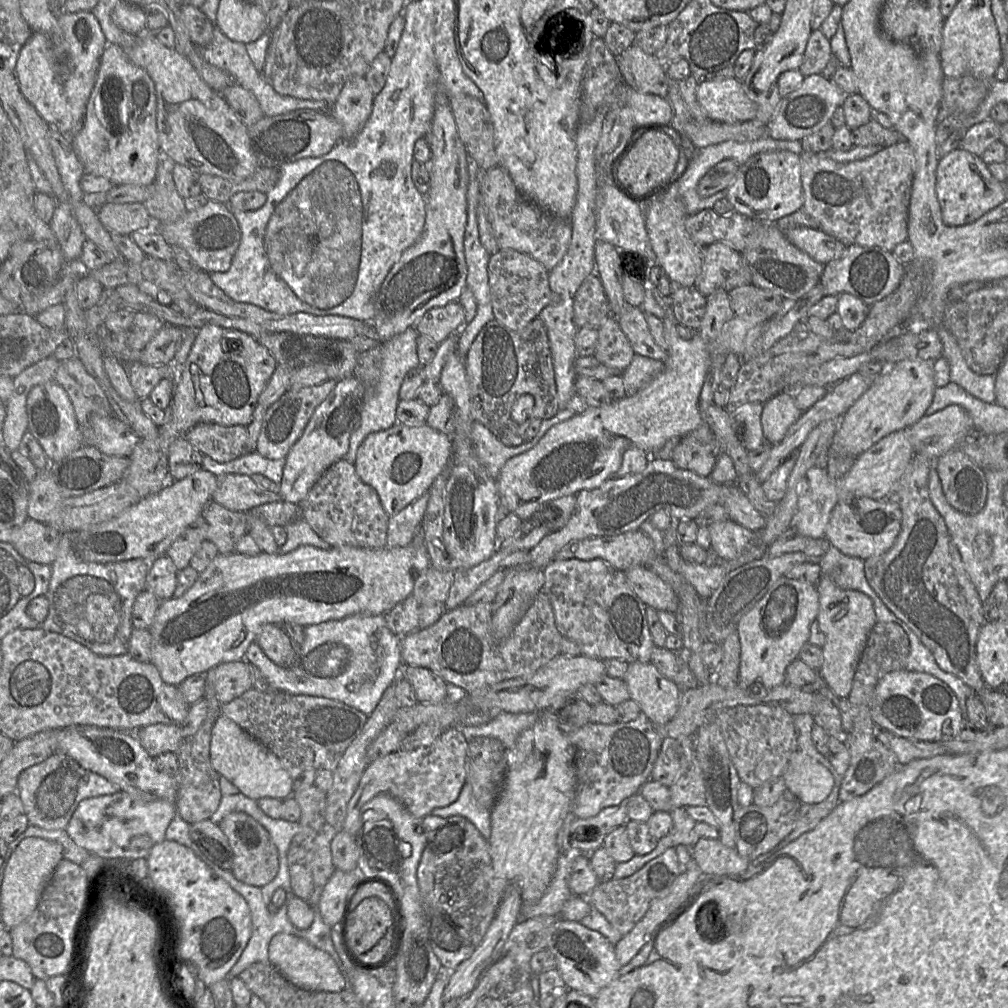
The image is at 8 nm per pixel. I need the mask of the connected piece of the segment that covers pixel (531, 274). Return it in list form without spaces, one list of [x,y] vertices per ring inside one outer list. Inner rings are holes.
[[[500,249],[490,255],[487,271],[494,319],[513,331],[524,329],[552,302],[560,302],[561,297],[553,296],[549,288],[549,271],[525,253],[513,249]]]

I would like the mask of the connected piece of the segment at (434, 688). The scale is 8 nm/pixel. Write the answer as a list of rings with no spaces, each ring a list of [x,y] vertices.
[[[404,664],[400,675],[412,686],[418,702],[433,704],[447,700],[447,683],[430,669]]]

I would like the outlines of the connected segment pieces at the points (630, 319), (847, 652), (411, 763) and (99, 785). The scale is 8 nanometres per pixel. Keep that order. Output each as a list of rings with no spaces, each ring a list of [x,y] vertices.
[[[625,305],[621,315],[616,319],[618,325],[628,339],[635,355],[651,358],[661,362],[667,359],[667,352],[654,341],[640,307]]]
[[[821,575],[816,588],[819,597],[816,619],[825,636],[822,647],[823,664],[818,672],[837,697],[847,699],[868,635],[877,622],[875,611],[868,596],[859,591],[838,587],[827,575]]]
[[[452,726],[444,731],[427,746],[413,750],[398,750],[379,757],[366,767],[358,787],[347,805],[343,831],[356,835],[360,827],[360,810],[362,806],[378,794],[389,794],[397,799],[413,816],[423,818],[434,808],[447,806],[457,800],[466,783],[467,740],[460,726]]]
[[[56,752],[43,762],[23,770],[18,777],[16,793],[20,796],[30,825],[15,841],[8,844],[4,861],[9,859],[24,838],[39,837],[59,843],[63,848],[63,858],[80,865],[90,853],[76,845],[65,831],[69,820],[82,800],[119,791],[116,784],[83,768],[73,758],[61,752]]]

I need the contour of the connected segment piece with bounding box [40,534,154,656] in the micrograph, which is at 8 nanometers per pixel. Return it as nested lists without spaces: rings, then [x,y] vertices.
[[[63,534],[60,540],[59,546],[58,546],[57,556],[54,562],[51,564],[52,574],[51,574],[51,578],[49,582],[48,591],[45,594],[46,598],[49,601],[49,612],[46,619],[40,624],[40,628],[43,628],[46,631],[56,632],[58,634],[66,636],[82,644],[83,646],[87,647],[88,649],[90,649],[92,652],[94,652],[97,655],[119,656],[119,655],[127,654],[128,641],[132,633],[132,630],[134,628],[133,623],[132,623],[133,605],[138,594],[142,592],[143,590],[147,589],[146,579],[147,579],[147,573],[149,570],[148,561],[154,561],[154,560],[144,560],[144,559],[136,558],[136,559],[111,562],[111,563],[87,562],[77,557],[77,555],[75,554],[73,550],[71,542],[68,538],[68,535]]]

